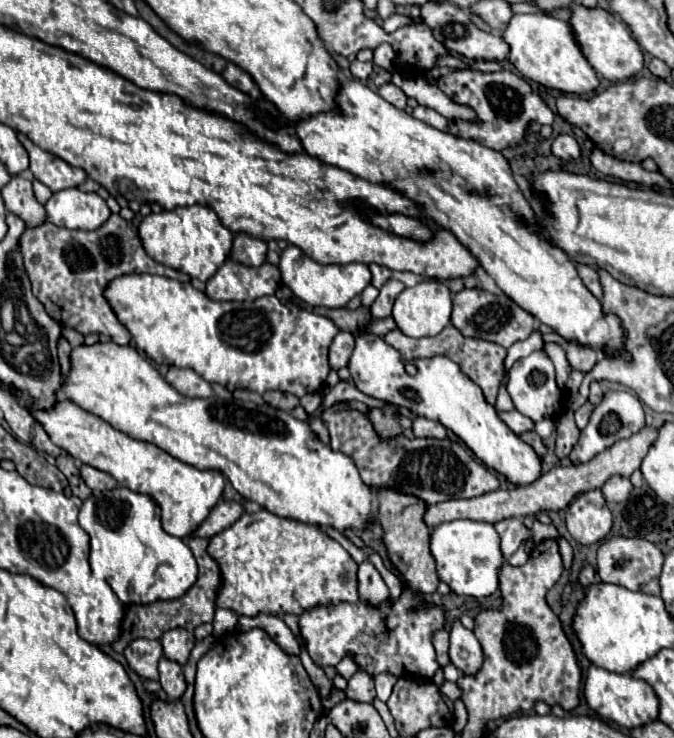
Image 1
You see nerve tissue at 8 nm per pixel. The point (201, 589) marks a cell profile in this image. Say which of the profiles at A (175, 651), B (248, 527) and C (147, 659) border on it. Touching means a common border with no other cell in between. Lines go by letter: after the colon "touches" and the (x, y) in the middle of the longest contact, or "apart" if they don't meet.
A: touches (176, 628)
B: touches (219, 570)
C: touches (138, 638)

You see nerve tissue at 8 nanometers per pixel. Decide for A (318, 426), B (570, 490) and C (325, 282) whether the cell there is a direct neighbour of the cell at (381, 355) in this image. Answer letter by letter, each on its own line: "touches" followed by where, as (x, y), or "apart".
A: apart
B: touches (530, 482)
C: apart

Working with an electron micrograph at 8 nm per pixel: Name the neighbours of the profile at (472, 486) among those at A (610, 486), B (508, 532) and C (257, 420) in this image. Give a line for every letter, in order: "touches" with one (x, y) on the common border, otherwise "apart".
A: apart
B: apart
C: touches (355, 466)

